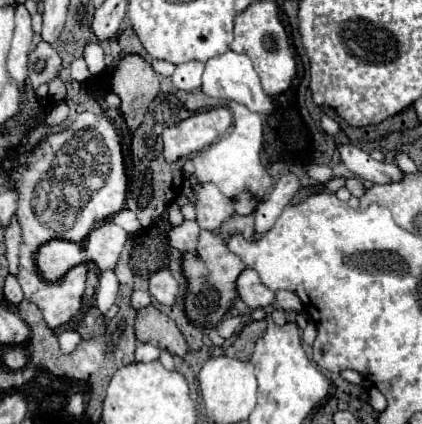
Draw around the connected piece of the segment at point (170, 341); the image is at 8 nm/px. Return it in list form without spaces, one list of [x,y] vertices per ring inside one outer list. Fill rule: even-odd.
[[[148,305],[138,311],[136,339],[156,345],[158,349],[164,349],[178,357],[182,357],[188,351],[186,339],[176,327],[176,323],[162,311],[158,311],[154,305]]]

